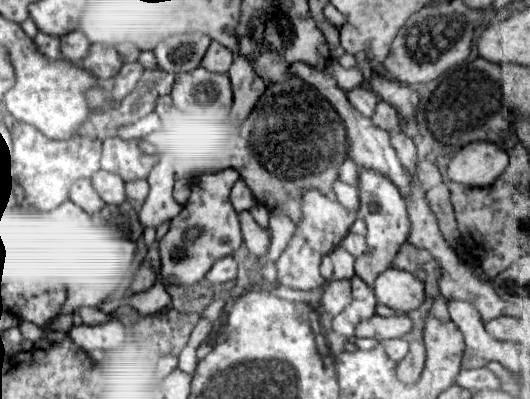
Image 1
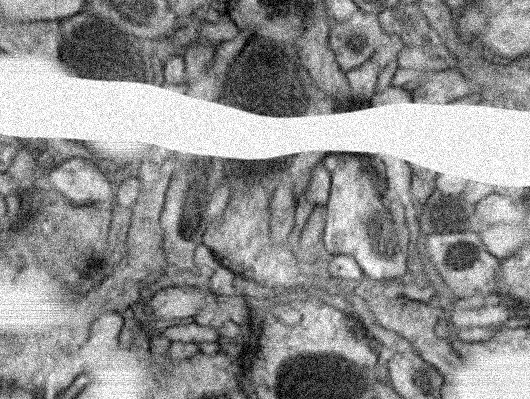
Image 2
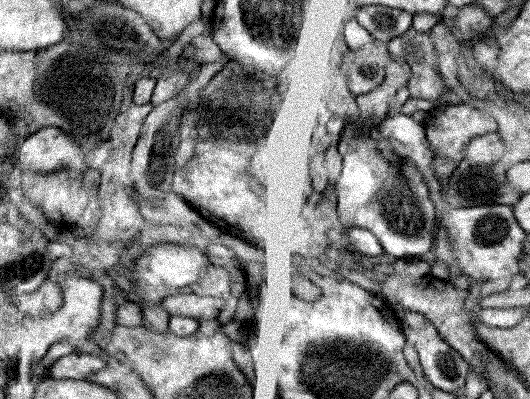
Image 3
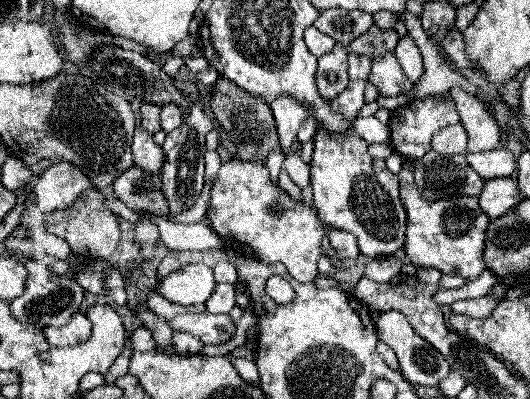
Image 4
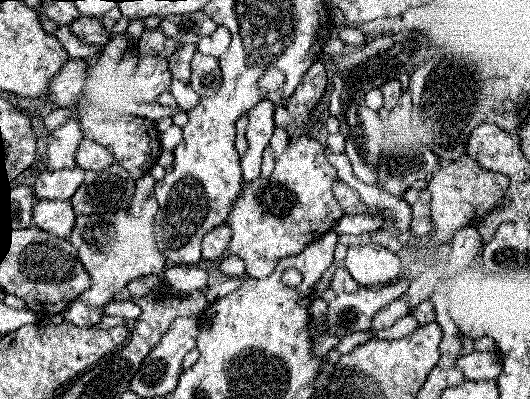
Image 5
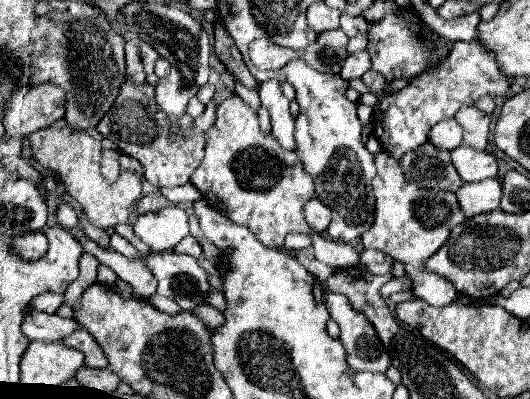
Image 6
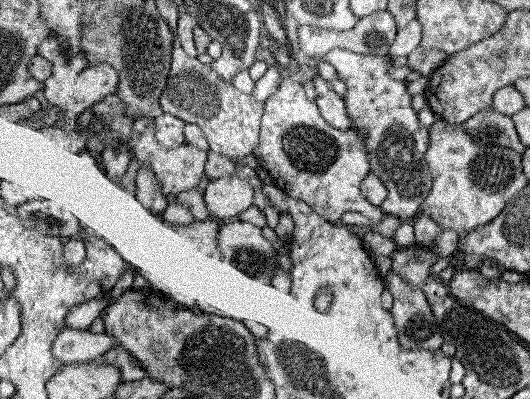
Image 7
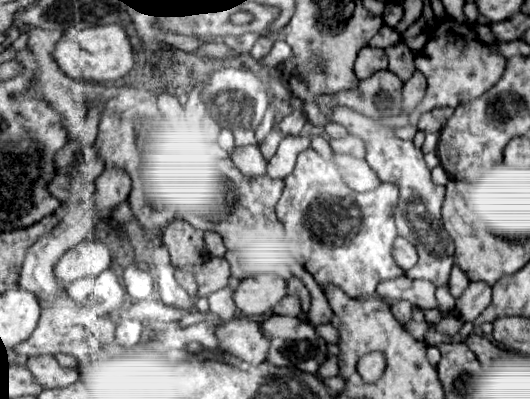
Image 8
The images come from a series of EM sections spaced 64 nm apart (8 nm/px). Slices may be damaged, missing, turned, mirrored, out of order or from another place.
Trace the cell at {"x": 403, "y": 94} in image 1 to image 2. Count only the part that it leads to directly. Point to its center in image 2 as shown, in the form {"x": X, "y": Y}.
{"x": 183, "y": 38}

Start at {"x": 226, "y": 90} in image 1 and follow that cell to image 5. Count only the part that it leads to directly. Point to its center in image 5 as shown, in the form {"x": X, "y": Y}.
{"x": 206, "y": 80}

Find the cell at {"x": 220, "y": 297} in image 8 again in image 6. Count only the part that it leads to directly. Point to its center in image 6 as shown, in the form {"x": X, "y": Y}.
{"x": 125, "y": 231}

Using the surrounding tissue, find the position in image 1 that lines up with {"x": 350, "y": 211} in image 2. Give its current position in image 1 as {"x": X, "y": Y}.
{"x": 212, "y": 219}

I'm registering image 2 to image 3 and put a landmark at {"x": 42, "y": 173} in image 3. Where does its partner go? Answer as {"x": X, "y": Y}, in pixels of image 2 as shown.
{"x": 72, "y": 205}

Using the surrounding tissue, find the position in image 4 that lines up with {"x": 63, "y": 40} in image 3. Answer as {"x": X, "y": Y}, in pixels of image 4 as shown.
{"x": 58, "y": 72}

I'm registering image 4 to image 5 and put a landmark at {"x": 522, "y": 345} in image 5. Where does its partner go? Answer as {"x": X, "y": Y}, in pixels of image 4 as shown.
{"x": 56, "y": 385}

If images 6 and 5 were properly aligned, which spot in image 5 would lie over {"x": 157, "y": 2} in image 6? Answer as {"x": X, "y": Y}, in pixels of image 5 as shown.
{"x": 382, "y": 38}

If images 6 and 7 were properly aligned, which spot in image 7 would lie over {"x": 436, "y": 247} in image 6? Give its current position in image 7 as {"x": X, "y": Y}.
{"x": 492, "y": 217}

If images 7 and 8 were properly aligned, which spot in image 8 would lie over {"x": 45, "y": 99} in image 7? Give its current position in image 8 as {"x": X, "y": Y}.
{"x": 62, "y": 218}

